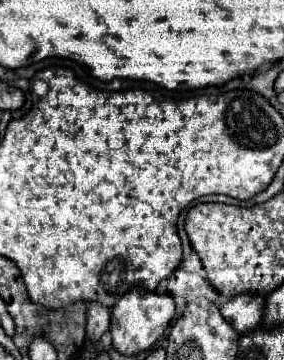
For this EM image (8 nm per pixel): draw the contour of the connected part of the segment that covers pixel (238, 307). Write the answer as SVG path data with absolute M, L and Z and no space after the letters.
M237 295L221 305L221 315L229 321L229 325L233 325L233 329L243 333L245 329L255 329L261 323L263 305L265 297L261 295Z

